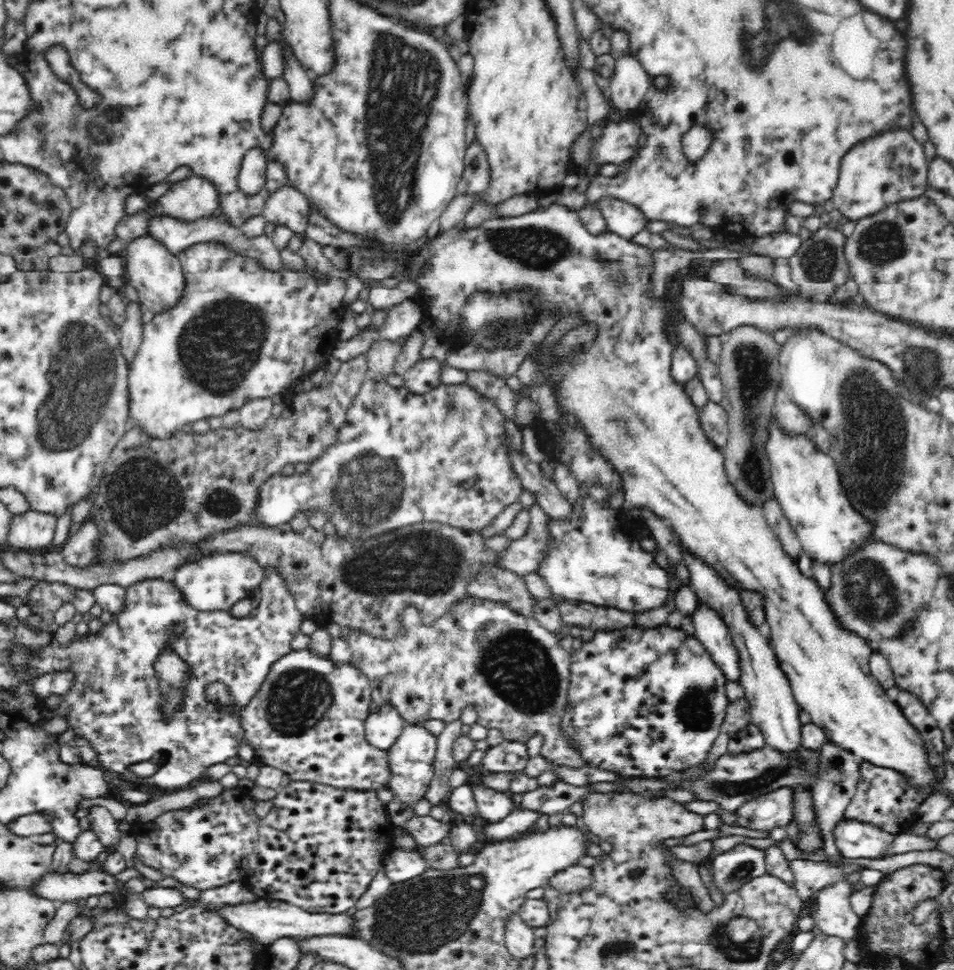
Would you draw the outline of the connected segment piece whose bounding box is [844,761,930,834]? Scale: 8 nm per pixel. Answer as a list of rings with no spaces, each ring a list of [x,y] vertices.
[[[863,761],[860,770],[860,780],[852,800],[846,807],[844,818],[871,822],[883,827],[891,833],[905,831],[916,820],[914,809],[930,794],[928,790],[919,792],[913,789],[901,774],[895,770],[880,768]]]

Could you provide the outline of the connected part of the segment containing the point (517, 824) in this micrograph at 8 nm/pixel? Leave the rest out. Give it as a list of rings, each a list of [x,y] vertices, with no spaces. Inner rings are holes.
[[[516,807],[504,820],[495,823],[488,822],[482,831],[488,840],[500,841],[511,837],[514,833],[523,833],[525,830],[535,828],[538,818],[540,818],[538,812]]]

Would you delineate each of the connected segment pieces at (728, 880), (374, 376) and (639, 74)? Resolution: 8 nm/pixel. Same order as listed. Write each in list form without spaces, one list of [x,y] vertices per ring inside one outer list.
[[[739,844],[714,858],[708,856],[696,865],[711,860],[712,884],[724,896],[740,890],[746,882],[767,873],[763,854],[762,849]]]
[[[378,339],[367,350],[367,378],[374,382],[384,382],[393,372],[398,354],[404,344],[388,339]]]
[[[628,53],[616,55],[612,81],[607,93],[614,108],[634,111],[644,100],[651,84],[652,80],[639,60]]]

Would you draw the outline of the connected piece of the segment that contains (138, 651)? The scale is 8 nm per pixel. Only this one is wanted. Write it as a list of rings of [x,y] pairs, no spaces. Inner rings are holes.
[[[263,567],[259,588],[261,598],[257,609],[242,618],[236,618],[227,610],[203,611],[192,607],[171,578],[135,582],[125,587],[123,605],[112,613],[112,620],[103,624],[95,633],[76,635],[67,643],[60,642],[56,634],[52,634],[48,642],[38,646],[13,643],[8,646],[9,664],[13,667],[13,672],[23,673],[32,679],[52,672],[71,672],[71,685],[68,692],[62,696],[60,705],[55,710],[45,704],[41,706],[39,720],[46,723],[54,718],[62,718],[75,738],[84,738],[88,746],[96,752],[93,761],[96,768],[120,774],[122,780],[136,786],[154,786],[166,792],[184,790],[192,787],[194,782],[208,778],[208,770],[204,768],[239,756],[238,750],[246,743],[240,717],[232,716],[229,712],[218,712],[213,704],[206,702],[205,686],[212,681],[224,682],[232,689],[236,703],[245,707],[259,693],[272,665],[293,651],[292,640],[300,633],[300,626],[304,618],[307,618],[297,609],[294,595],[276,567]],[[176,626],[183,629],[178,633],[174,629]],[[164,652],[173,652],[187,668],[181,686],[183,689],[180,703],[171,713],[164,711],[165,696],[160,690],[160,675],[154,665]],[[144,761],[156,765],[156,774],[141,778],[128,769],[128,766]]]

